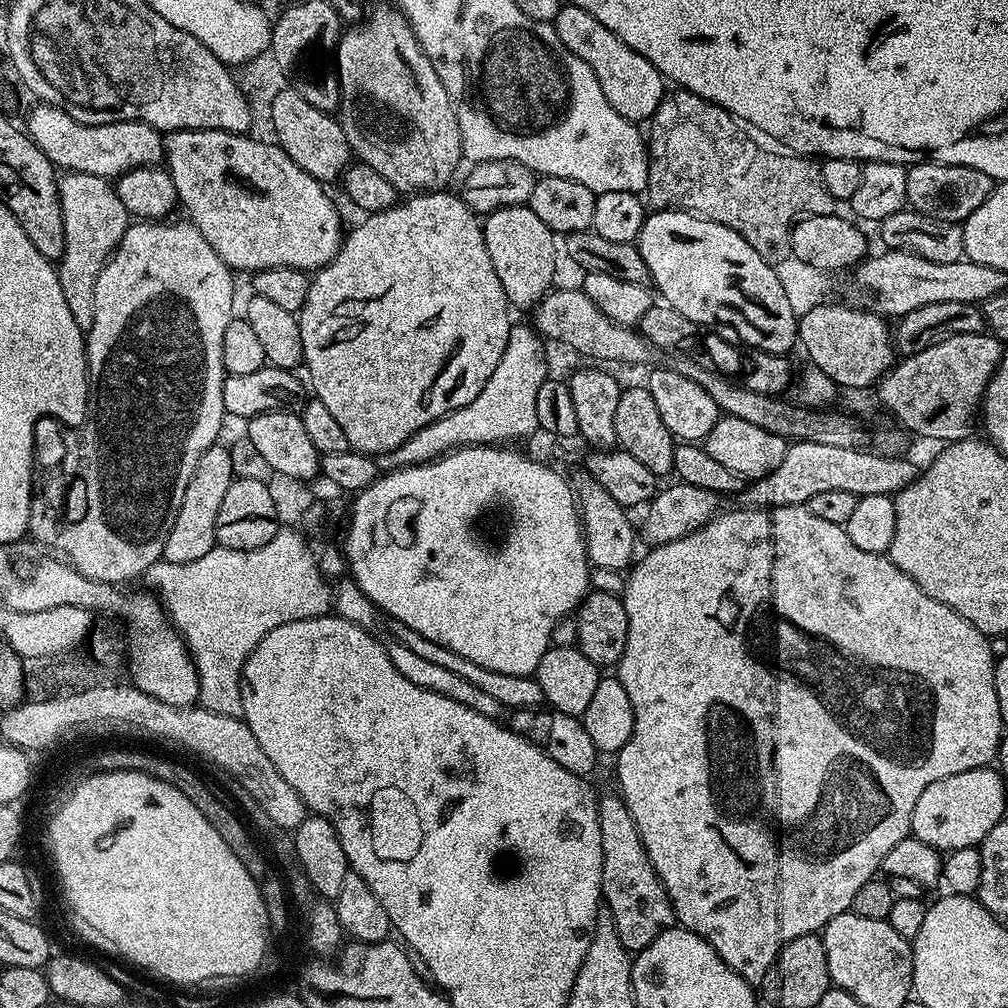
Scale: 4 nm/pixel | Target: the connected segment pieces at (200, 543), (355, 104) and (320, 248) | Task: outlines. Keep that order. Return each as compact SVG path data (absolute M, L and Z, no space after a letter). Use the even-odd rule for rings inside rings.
M217 442L198 458L198 466L190 478L190 486L186 486L182 506L176 512L176 519L172 522L172 529L164 543L163 559L181 564L194 562L202 558L202 554L210 554L212 548L217 547L216 523L218 522L218 509L222 507L222 498L226 498L226 490L230 490L233 482L232 463L228 448Z
M384 2L373 12L371 9L363 20L345 27L336 41L334 67L336 81L340 83L338 119L355 159L366 166L374 166L374 170L378 170L378 174L382 174L400 194L447 189L464 150L456 106L450 94L446 94L446 86L442 86L432 59L421 50L410 22L399 8Z
M222 130L170 132L163 137L163 141L164 160L170 178L176 187L177 201L182 205L182 208L184 204L185 210L188 211L186 213L187 219L194 226L198 226L202 238L206 238L206 242L210 242L210 246L214 246L214 254L218 254L218 258L222 258L222 262L226 262L228 268L235 270L237 273L248 272L247 274L255 274L267 268L286 266L287 268L297 268L312 274L326 267L339 254L346 232L345 229L340 229L340 212L336 209L335 202L324 193L327 192L325 185L321 184L319 180L315 180L310 174L306 174L306 170L299 168L294 162L294 158L290 158L290 154L286 154L286 150L282 150L279 144L275 142L267 144L264 140L255 140L252 134L223 132Z

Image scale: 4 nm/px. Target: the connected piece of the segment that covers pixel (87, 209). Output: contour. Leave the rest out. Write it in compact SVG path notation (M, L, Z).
M68 172L58 180L60 205L62 206L62 227L66 229L66 246L58 261L60 285L70 306L74 322L84 333L92 329L94 322L94 282L98 274L112 256L112 251L120 245L122 234L126 234L130 217L122 198L118 198L115 187L105 177Z

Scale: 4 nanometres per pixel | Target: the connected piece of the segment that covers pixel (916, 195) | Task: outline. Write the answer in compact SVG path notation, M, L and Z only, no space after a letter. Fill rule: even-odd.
M921 162L913 164L908 168L908 177L906 178L906 194L908 195L907 207L913 212L920 212L926 218L934 218L938 222L950 222L951 224L963 225L966 218L970 218L970 214L974 214L974 210L978 210L978 206L982 206L982 202L986 202L986 198L992 193L994 182L986 174L982 174L982 170L974 170L970 166L958 166L957 164L938 164L935 162Z

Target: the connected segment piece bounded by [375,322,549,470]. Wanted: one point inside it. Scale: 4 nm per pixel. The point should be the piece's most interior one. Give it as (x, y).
(506, 410)

